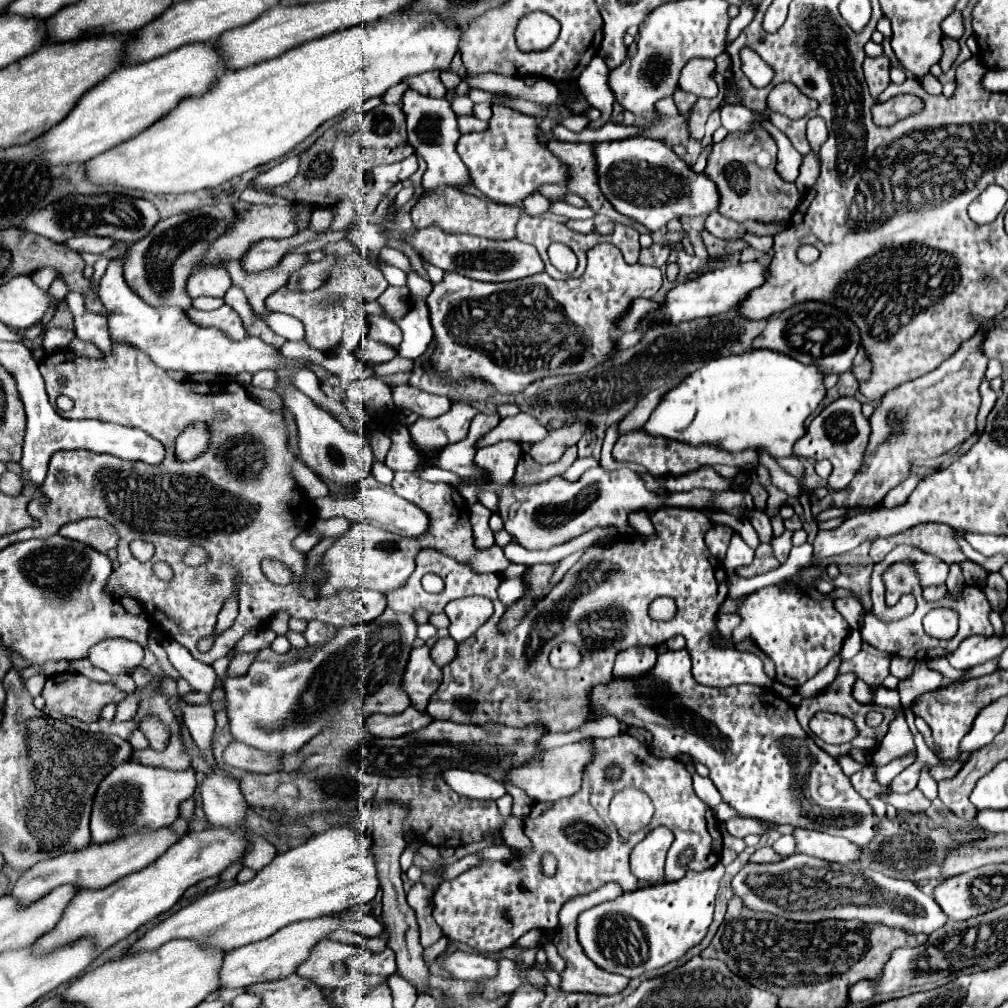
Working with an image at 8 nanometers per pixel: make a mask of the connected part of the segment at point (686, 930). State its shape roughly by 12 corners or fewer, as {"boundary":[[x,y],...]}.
{"boundary":[[722,863],[584,911],[578,943],[628,979],[708,933]]}

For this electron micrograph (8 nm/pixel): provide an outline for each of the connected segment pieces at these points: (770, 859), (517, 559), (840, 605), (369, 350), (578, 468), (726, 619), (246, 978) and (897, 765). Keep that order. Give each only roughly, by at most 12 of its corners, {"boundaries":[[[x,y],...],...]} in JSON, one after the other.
{"boundaries":[[[758,847],[750,863],[782,861],[772,847]],[[514,541],[504,547],[508,561],[532,565],[556,561],[554,549],[528,551]],[[852,597],[834,599],[850,629],[860,629],[866,613]],[[364,338],[358,354],[379,364],[397,352],[381,342]],[[578,459],[562,473],[562,479],[576,481],[596,459]],[[718,615],[716,627],[722,645],[732,645],[732,631],[740,623],[740,615]],[[336,915],[296,921],[224,955],[224,989],[278,981],[296,971]],[[914,755],[878,767],[874,777],[888,785],[904,767],[914,763]]]}

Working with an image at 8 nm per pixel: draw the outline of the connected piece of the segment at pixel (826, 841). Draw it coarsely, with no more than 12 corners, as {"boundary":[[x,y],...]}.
{"boundary":[[796,829],[798,853],[860,863],[862,849],[844,837]]}

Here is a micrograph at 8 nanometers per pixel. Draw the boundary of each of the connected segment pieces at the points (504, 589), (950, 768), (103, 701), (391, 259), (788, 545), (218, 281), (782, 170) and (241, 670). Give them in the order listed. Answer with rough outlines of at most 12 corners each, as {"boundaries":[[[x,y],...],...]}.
{"boundaries":[[[520,577],[504,579],[498,587],[498,597],[512,605],[524,595]],[[962,763],[930,767],[936,781],[954,777]],[[80,673],[46,679],[48,709],[92,723],[128,693]],[[392,248],[381,250],[379,256],[388,264],[406,273],[415,271],[407,256]],[[784,531],[774,537],[772,545],[776,557],[788,557],[792,549],[792,533]],[[200,265],[186,293],[224,297],[232,281],[220,265]],[[772,123],[766,129],[778,143],[778,173],[786,181],[800,175],[802,155]],[[244,653],[230,661],[226,679],[248,671],[256,653]]]}

